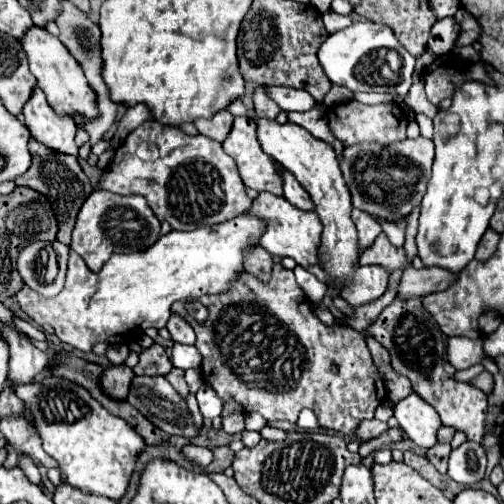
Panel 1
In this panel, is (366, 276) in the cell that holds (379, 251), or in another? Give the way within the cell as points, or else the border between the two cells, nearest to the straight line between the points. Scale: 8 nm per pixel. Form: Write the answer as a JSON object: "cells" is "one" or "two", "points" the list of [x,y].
{"cells":"two","points":[[360,266],[380,265],[381,267],[386,267],[387,271],[390,272]]}

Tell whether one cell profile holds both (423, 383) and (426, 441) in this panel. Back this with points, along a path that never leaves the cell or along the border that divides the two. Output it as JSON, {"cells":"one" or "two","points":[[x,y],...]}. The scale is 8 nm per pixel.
{"cells":"two","points":[[413,392],[419,394],[437,411],[442,424]]}

